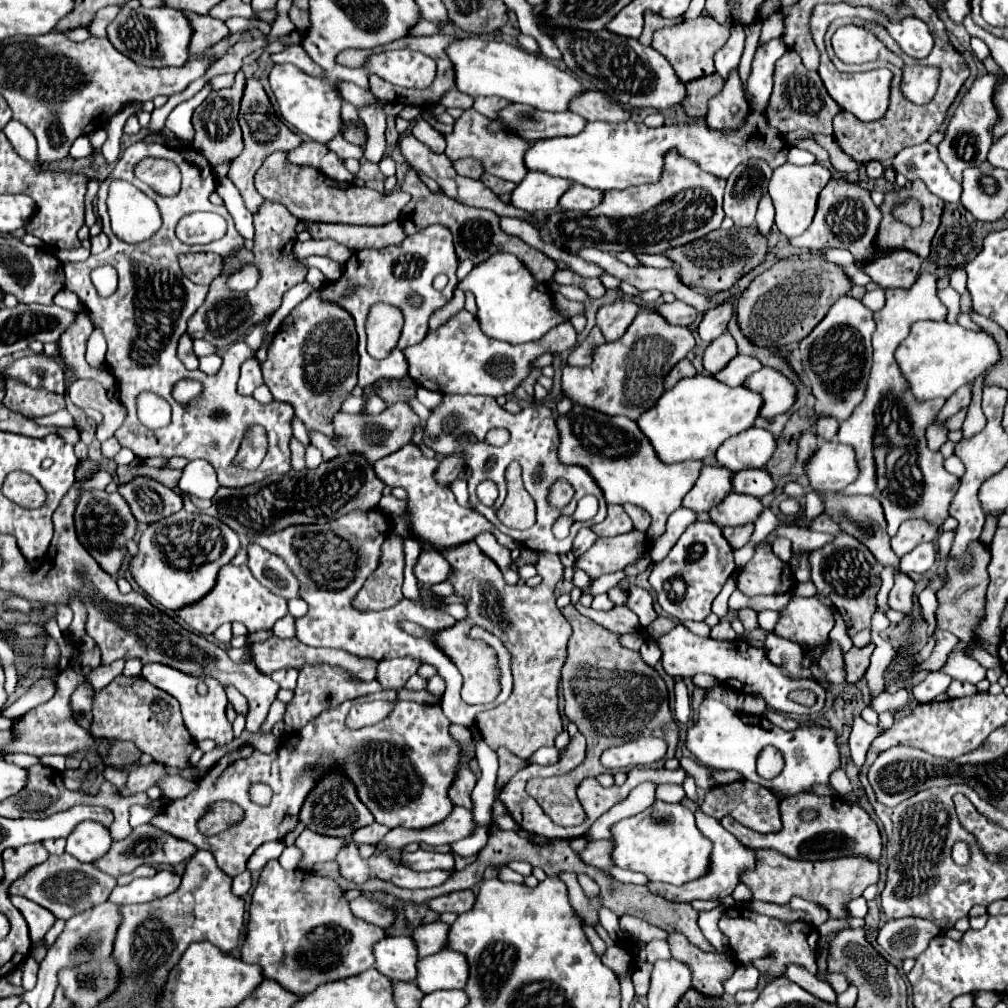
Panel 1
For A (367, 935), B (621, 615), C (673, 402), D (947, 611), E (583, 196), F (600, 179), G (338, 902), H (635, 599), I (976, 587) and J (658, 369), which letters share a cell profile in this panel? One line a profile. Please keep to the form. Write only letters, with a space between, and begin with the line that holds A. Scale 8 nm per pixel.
A G
B
C
D I
E
F
H
J

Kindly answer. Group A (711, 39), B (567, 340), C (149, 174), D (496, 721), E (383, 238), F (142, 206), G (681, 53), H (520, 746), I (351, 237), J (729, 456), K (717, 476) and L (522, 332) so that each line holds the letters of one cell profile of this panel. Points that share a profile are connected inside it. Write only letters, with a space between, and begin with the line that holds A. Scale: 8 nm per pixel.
A G
B
C
D H
E I
F
J
K
L

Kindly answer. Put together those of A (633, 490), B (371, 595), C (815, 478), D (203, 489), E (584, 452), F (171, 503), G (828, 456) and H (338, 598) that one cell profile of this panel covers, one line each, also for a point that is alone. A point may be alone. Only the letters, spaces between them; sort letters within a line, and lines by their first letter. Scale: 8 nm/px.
A E
B
C G
D
F
H

